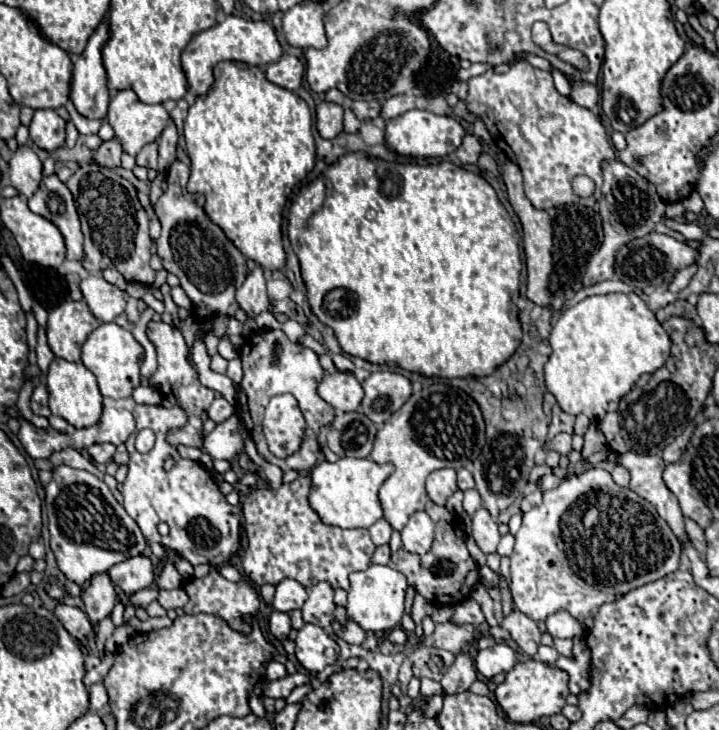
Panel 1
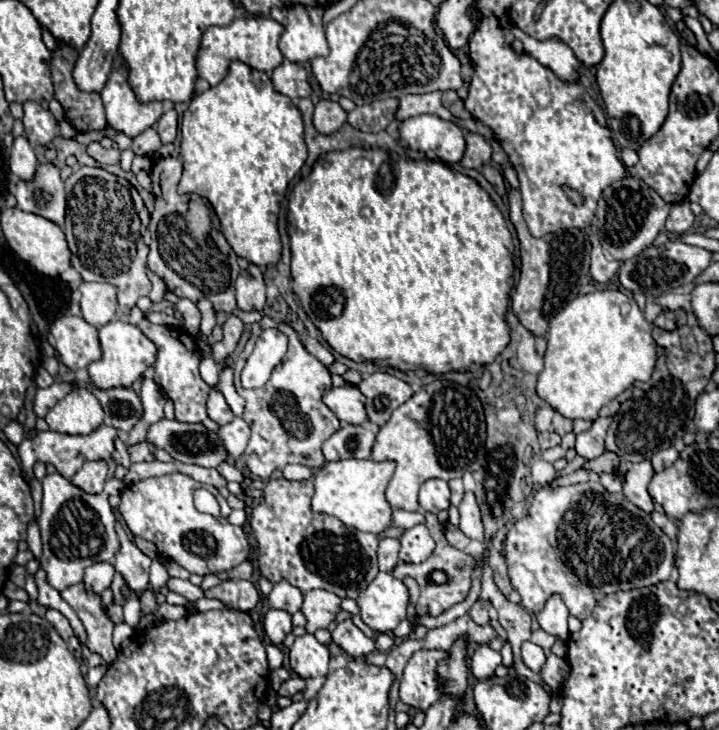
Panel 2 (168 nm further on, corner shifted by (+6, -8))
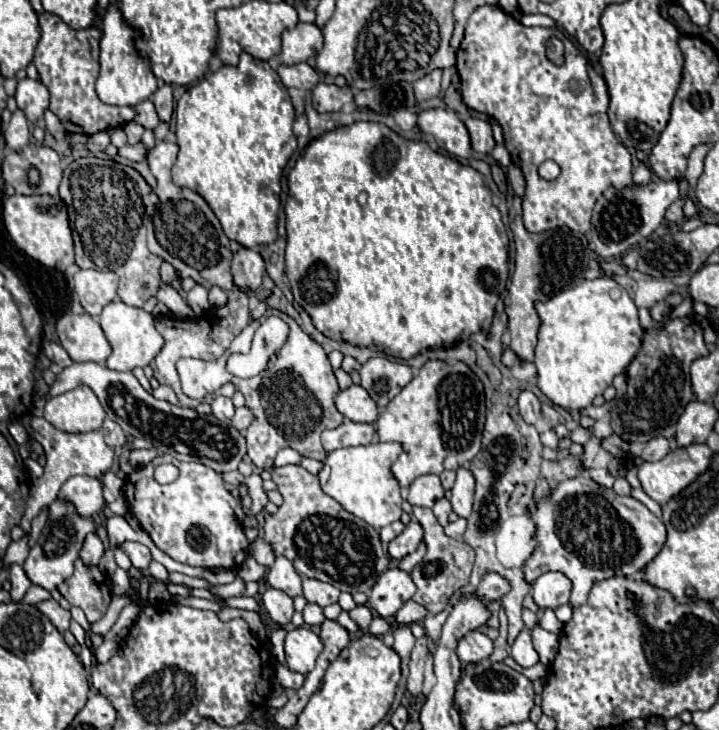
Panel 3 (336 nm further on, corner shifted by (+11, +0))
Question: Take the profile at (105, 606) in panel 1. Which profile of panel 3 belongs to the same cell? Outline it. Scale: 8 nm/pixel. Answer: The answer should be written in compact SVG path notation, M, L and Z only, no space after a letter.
M88 534L82 550L80 550L80 558L84 564L88 566L98 566L100 558L104 556L104 544L100 542L100 538L96 534Z

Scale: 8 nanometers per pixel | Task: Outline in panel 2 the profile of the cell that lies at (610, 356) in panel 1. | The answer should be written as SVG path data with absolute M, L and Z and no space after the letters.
M595 290L585 296L577 296L563 310L559 310L551 322L547 332L547 350L545 350L545 368L537 378L537 394L545 402L549 402L557 412L575 420L595 420L599 416L601 406L609 404L617 398L625 388L629 388L635 380L649 380L657 362L655 340L651 338L651 324L643 318L643 312L635 304L635 300L627 298L619 290Z

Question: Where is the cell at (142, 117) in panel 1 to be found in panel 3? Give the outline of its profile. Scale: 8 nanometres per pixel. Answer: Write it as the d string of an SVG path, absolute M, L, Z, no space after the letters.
M110 6L102 18L102 40L100 40L100 76L96 80L96 94L106 104L136 106L140 100L150 100L158 88L158 80L148 68L148 62L140 58L132 46L136 32L122 20L118 6Z

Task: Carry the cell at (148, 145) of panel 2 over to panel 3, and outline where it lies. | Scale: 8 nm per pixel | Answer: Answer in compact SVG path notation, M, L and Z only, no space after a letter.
M140 102L140 104L134 108L134 112L136 112L136 116L134 116L132 122L144 126L146 130L154 130L154 128L160 124L160 118L158 118L156 108L154 108L152 102Z

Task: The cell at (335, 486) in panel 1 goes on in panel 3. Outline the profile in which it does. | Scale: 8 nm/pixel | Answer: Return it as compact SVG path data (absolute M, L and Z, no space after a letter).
M376 442L356 448L340 448L326 456L324 468L318 472L320 486L324 494L334 498L346 512L362 518L376 530L400 520L402 498L400 486L390 474L390 466L402 452L402 446L396 442Z

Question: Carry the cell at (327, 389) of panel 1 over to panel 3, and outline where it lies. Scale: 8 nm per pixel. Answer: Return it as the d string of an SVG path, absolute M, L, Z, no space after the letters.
M352 384L346 390L340 390L334 398L334 404L336 404L338 412L344 414L346 418L350 418L352 422L372 424L378 418L378 408L376 408L374 400L358 384Z

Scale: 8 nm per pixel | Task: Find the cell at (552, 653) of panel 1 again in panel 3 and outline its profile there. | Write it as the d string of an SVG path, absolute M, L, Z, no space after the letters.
M522 630L516 638L516 642L512 644L512 652L510 656L522 666L522 668L532 668L534 664L538 664L538 652L534 650L532 644L532 636L528 630Z

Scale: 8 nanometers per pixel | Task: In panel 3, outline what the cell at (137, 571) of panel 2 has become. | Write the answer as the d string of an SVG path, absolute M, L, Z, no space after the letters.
M124 542L124 544L120 544L120 548L132 560L134 568L138 568L138 570L148 568L148 562L152 560L152 556L150 556L150 550L144 544L140 544L140 542Z

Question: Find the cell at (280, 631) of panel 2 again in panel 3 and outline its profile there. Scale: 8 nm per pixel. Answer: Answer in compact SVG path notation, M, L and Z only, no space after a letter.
M268 588L264 594L262 594L262 604L270 616L270 620L276 624L276 626L284 626L292 620L292 614L294 614L294 606L292 606L292 598L286 596L284 592L276 590L276 588Z

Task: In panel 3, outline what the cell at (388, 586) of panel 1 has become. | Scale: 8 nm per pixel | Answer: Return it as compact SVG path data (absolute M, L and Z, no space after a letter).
M388 568L378 576L376 584L372 586L368 594L368 606L380 618L390 618L404 606L404 602L412 598L414 592L416 592L416 586L410 574L398 568Z

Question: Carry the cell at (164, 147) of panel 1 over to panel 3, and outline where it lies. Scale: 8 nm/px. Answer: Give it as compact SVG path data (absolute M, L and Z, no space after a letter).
M160 84L160 88L150 96L150 100L156 106L156 112L162 122L170 122L172 110L174 110L174 98L172 98L172 88L168 84Z

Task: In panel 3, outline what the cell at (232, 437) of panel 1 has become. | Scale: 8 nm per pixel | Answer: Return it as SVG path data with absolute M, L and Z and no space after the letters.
M236 408L236 414L232 418L232 426L242 432L242 430L246 430L250 426L252 420L254 420L254 416L252 416L252 412L248 408Z

